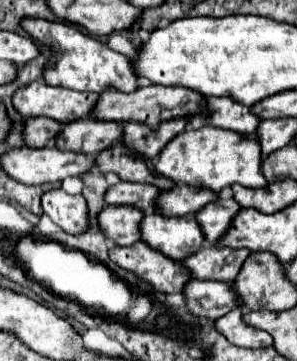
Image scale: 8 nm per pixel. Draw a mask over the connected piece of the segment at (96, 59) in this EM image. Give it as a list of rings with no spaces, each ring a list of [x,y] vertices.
[[[30,18],[30,37],[38,43],[48,44],[58,56],[52,69],[44,71],[44,81],[48,85],[58,85],[74,91],[92,91],[102,93],[108,87],[114,87],[122,93],[132,93],[138,89],[138,75],[130,69],[130,59],[122,53],[112,51],[106,43],[94,39],[92,35],[80,33],[72,25],[56,23],[44,19]]]

